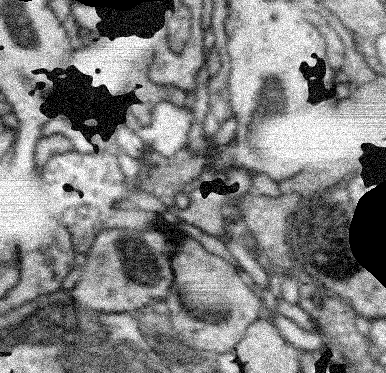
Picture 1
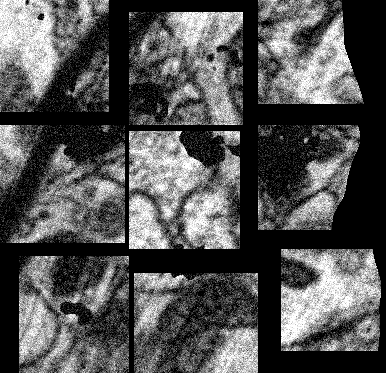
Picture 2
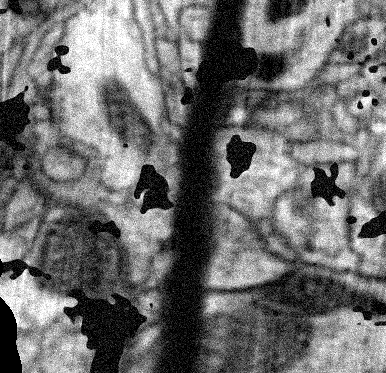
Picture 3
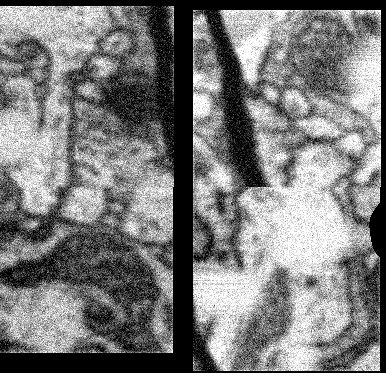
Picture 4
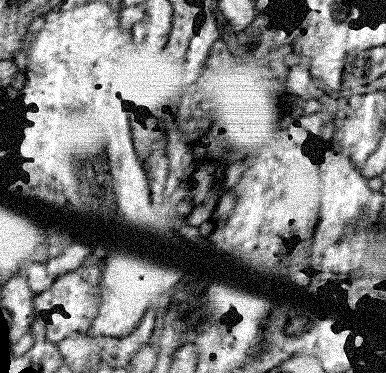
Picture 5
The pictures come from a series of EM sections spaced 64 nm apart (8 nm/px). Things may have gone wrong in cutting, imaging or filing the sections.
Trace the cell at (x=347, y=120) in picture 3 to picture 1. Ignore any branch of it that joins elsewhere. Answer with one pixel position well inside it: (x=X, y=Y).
(x=3, y=143)

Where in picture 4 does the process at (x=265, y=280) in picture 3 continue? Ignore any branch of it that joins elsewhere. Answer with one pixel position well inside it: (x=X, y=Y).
(x=292, y=288)

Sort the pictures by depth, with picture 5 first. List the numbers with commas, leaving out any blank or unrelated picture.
5, 4, 2, 1, 3

